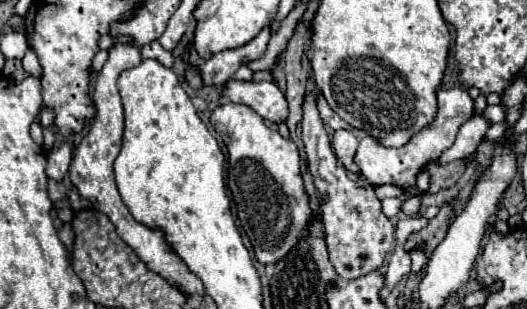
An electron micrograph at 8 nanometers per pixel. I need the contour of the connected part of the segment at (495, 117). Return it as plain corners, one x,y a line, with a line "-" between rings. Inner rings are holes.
486,106
486,110
482,112
482,118
488,122
488,124
496,124
496,122
502,122
506,116
506,110
502,106

